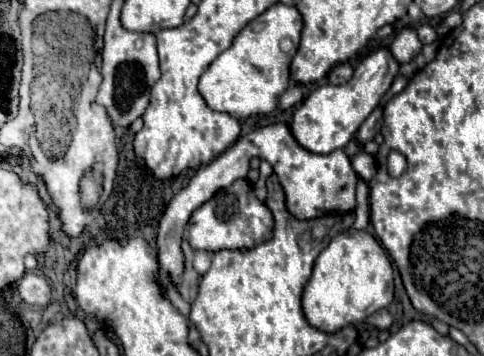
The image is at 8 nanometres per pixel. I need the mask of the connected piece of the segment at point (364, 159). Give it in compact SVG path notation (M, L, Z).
M358 152L352 158L352 166L354 166L354 170L360 174L360 178L364 182L368 182L376 174L376 160L374 160L374 156L370 156L366 152Z

